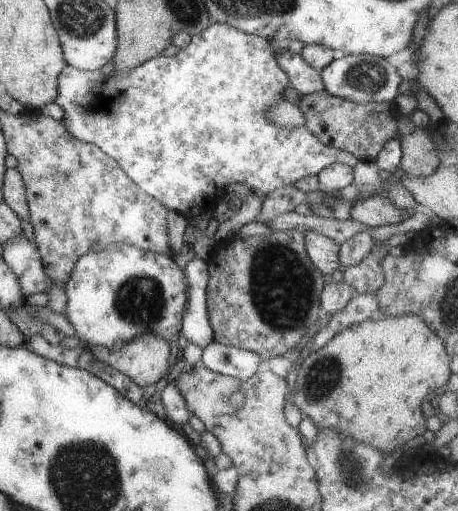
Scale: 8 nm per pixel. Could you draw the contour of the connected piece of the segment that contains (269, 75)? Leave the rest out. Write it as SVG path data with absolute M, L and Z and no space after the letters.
M211 23L200 33L200 35L191 36L191 42L188 47L179 49L174 56L152 57L144 61L142 65L134 67L134 69L126 69L126 71L111 71L109 75L103 75L100 70L84 71L76 67L66 66L58 76L58 97L56 97L56 105L60 105L64 115L61 121L66 127L66 131L80 141L93 143L115 159L124 173L140 187L142 191L150 195L152 199L156 199L158 203L162 203L168 210L177 211L185 215L189 220L195 218L202 211L214 211L214 207L223 199L226 199L226 187L232 183L240 183L252 191L259 191L265 194L281 187L287 190L299 179L310 175L317 175L327 165L333 163L344 163L355 167L359 162L350 152L338 150L336 148L324 145L312 131L308 131L308 127L276 127L274 123L270 123L266 119L266 109L286 101L284 99L284 91L286 87L291 85L288 75L280 69L275 58L275 47L272 41L264 39L258 35L244 33L239 29L224 25L223 23Z

